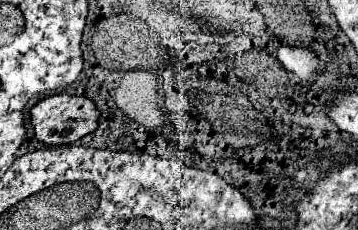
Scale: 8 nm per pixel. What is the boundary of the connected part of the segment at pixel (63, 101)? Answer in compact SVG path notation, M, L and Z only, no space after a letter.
M54 94L40 100L36 106L32 106L30 114L32 114L36 138L50 146L62 146L62 144L72 144L80 140L98 128L100 118L100 110L90 98L80 98L80 96L70 96L70 94Z

